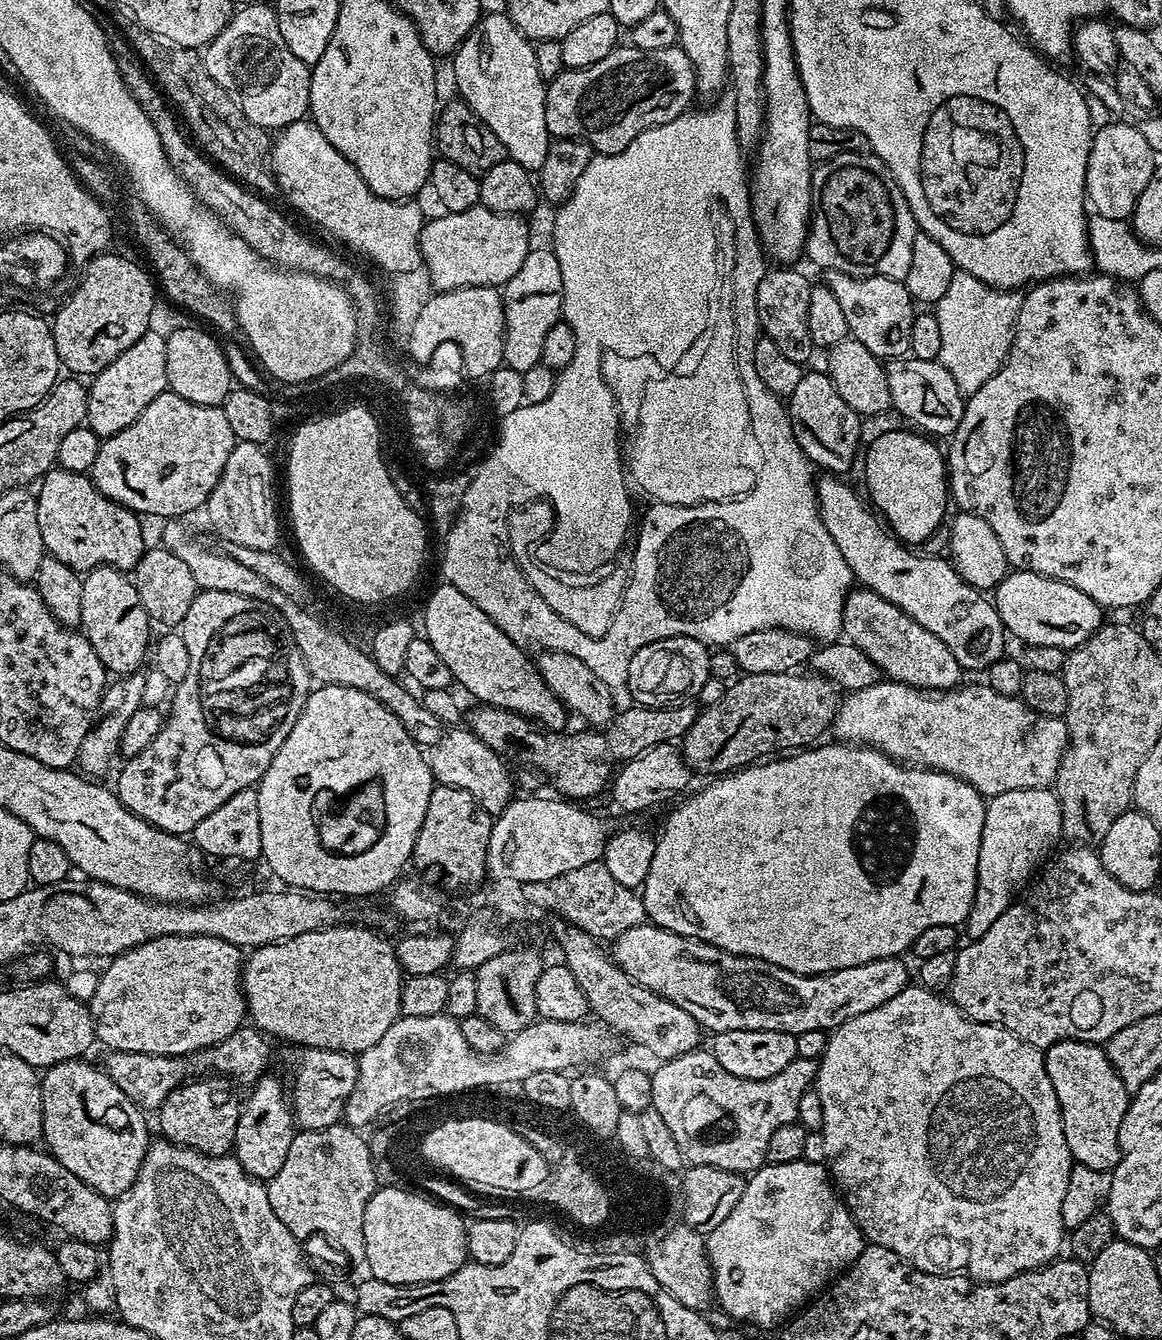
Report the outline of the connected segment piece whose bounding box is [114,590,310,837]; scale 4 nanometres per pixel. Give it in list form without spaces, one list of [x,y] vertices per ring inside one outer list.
[[[200,590],[190,605],[190,610],[186,613],[186,618],[182,625],[182,635],[186,642],[186,650],[190,650],[190,671],[186,678],[175,685],[174,695],[171,697],[172,713],[167,713],[162,730],[146,750],[142,750],[137,756],[129,756],[123,762],[124,769],[120,772],[120,777],[114,783],[114,791],[122,806],[130,810],[138,818],[153,824],[158,830],[166,830],[175,836],[187,837],[202,822],[202,818],[207,818],[209,814],[214,814],[222,802],[238,794],[238,790],[256,788],[260,779],[266,774],[274,754],[278,754],[278,746],[286,742],[286,734],[294,730],[294,722],[298,722],[298,714],[306,702],[310,691],[310,677],[306,670],[306,662],[302,662],[302,654],[298,654],[298,646],[286,626],[286,622],[280,617],[280,612],[271,608],[269,604],[263,604],[254,598],[242,598],[242,594],[226,594],[218,590],[205,592]]]

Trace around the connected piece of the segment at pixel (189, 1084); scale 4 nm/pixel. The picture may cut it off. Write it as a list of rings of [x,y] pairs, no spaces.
[[[216,1074],[193,1078],[181,1084],[160,1103],[159,1135],[183,1148],[193,1148],[207,1156],[229,1155],[236,1147],[236,1131],[242,1107],[241,1101],[236,1101],[231,1086],[227,1079]]]

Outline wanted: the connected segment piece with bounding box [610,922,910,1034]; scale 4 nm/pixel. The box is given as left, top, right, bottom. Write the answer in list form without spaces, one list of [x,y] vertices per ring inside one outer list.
[[[651,922],[634,926],[634,930],[626,930],[626,934],[611,941],[610,955],[635,984],[641,984],[646,990],[674,1002],[674,1006],[686,1010],[701,1029],[708,1031],[709,1028],[712,1034],[726,1030],[778,1030],[793,1034],[806,1030],[828,1032],[858,1014],[866,1014],[866,1010],[874,1010],[874,1006],[882,1006],[882,1002],[890,1002],[894,994],[902,994],[902,990],[910,984],[908,968],[903,964],[905,961],[895,956],[862,962],[862,966],[850,966],[821,976],[803,976],[752,956],[723,952],[704,940],[679,936]]]

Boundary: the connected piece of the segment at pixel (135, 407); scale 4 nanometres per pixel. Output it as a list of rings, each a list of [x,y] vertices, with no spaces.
[[[149,330],[130,346],[130,350],[122,350],[106,370],[91,377],[88,390],[88,418],[86,426],[94,430],[98,437],[113,436],[118,430],[126,430],[158,398],[158,394],[169,391],[166,378],[166,336],[163,331]]]

